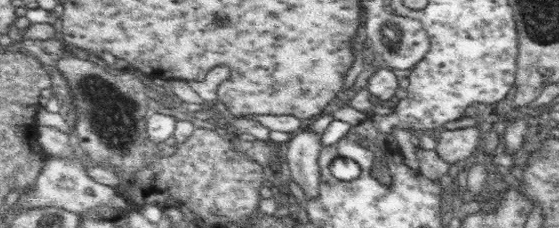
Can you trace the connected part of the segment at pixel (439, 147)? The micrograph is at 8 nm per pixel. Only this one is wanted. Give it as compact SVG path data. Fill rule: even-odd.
M474 127L448 131L441 130L436 134L436 152L440 159L451 165L461 165L463 161L472 160L473 151L478 147L482 134Z

